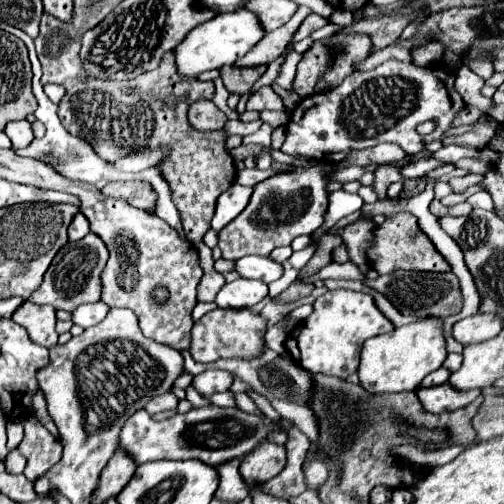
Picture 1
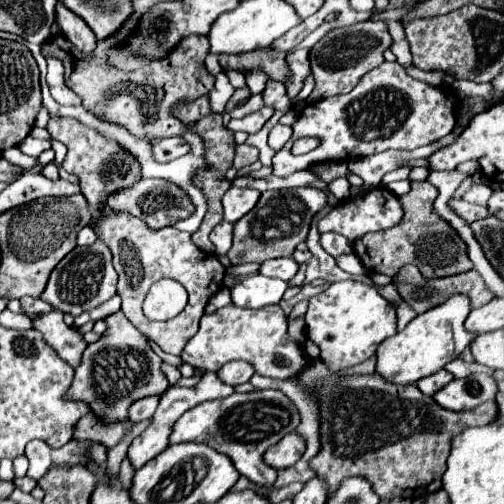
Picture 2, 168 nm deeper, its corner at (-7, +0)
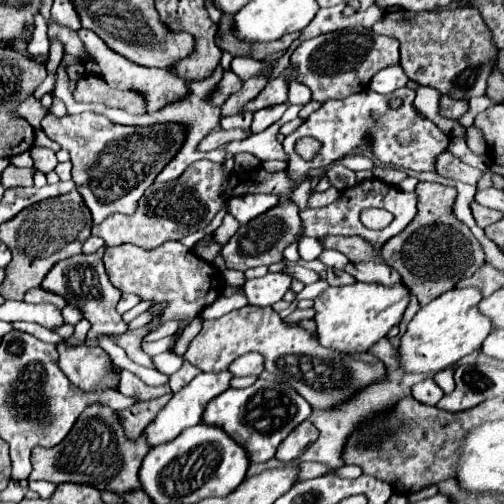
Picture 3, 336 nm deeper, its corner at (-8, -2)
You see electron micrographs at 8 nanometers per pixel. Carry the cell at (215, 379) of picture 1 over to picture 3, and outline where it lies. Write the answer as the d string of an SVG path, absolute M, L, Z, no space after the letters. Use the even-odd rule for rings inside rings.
M250 352L250 354L246 354L246 356L240 356L240 358L236 358L232 364L230 364L230 372L232 372L232 376L258 376L264 368L260 368L262 366L262 358L260 358L260 354L256 354L256 352Z

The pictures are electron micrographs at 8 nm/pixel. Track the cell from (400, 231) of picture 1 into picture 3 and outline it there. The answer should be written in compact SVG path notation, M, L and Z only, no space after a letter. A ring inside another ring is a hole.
M418 182L416 194L418 214L400 234L384 242L380 250L374 250L374 246L360 236L328 236L322 238L322 244L324 248L336 248L338 252L346 254L348 260L354 264L370 262L372 258L380 256L390 268L394 268L402 276L402 284L418 296L420 304L426 306L440 294L452 290L462 278L470 278L484 264L484 252L480 248L480 242L468 230L468 226L458 222L452 214L452 202L456 198L456 190L452 186Z

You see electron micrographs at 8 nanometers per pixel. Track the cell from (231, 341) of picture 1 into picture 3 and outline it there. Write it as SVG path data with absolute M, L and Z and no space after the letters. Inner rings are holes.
M244 306L238 310L232 310L230 314L224 314L218 320L204 320L200 334L190 342L186 354L182 356L186 362L194 364L196 368L200 368L202 372L222 372L230 366L232 360L236 360L242 354L248 352L258 352L264 356L264 368L268 372L272 372L278 380L288 382L302 398L306 398L312 408L328 408L334 406L346 398L350 398L356 390L384 378L384 364L380 360L376 360L372 354L338 354L336 350L328 350L322 348L318 344L318 338L312 336L310 332L306 332L304 328L288 328L282 318L278 316L278 312L274 312L270 306L260 308L260 306Z

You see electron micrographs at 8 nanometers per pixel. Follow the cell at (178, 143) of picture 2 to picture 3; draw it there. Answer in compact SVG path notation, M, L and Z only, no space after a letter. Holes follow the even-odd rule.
M220 130L220 132L210 132L198 146L200 152L208 152L208 150L214 150L226 142L232 142L232 140L244 140L248 134L242 132L242 130Z

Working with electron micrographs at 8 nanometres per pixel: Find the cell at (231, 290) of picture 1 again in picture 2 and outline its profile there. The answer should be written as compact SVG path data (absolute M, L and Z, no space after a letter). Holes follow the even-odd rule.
M263 274L245 276L233 290L233 304L241 308L263 308L269 304L279 304L287 282L279 278L267 278Z

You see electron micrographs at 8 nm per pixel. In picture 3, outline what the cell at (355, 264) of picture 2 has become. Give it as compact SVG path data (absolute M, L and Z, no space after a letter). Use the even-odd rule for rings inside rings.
M324 250L324 252L318 256L318 260L324 262L326 266L332 266L332 268L338 268L338 270L344 270L346 264L350 262L350 260L344 258L344 254L338 252L338 250ZM344 262L346 262L346 264L344 264Z

